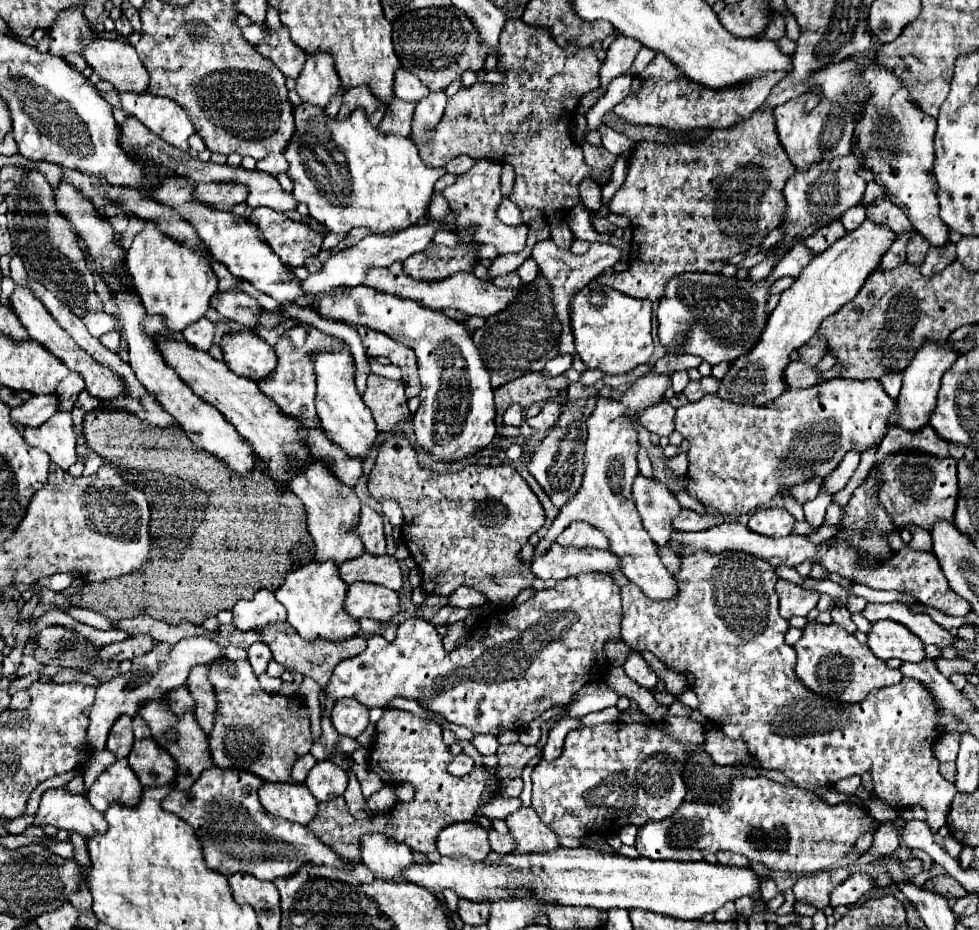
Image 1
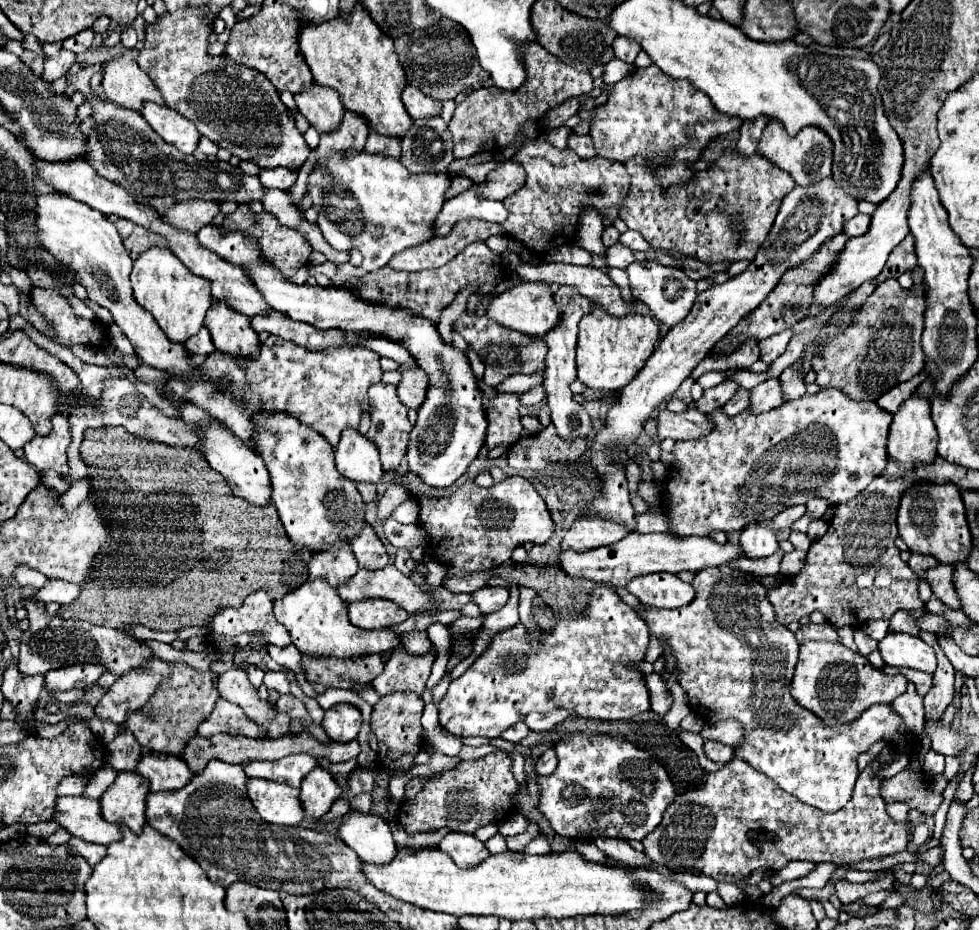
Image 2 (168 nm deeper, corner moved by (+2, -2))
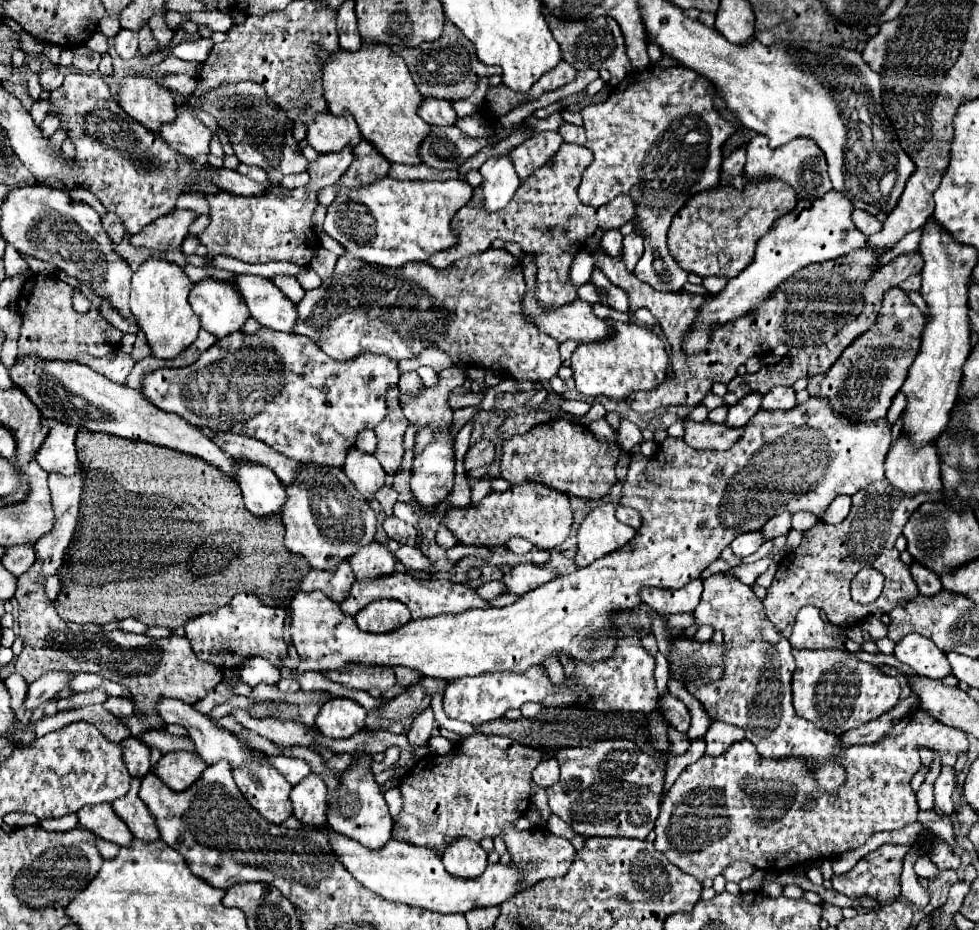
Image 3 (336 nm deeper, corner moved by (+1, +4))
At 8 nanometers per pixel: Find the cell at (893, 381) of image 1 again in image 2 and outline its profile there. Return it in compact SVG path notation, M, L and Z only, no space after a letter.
M924 368L921 371L921 374L917 374L911 382L905 382L905 384L899 384L897 388L891 388L879 402L877 402L877 406L881 408L881 410L885 410L885 412L889 412L889 414L895 414L897 412L897 408L909 398L909 394L911 392L915 392L917 390L917 386L923 382L927 378L927 368Z

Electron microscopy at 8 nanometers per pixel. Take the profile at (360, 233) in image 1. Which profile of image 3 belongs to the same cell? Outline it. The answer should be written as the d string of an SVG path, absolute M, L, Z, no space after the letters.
M488 248L480 254L462 258L448 266L448 270L436 270L424 262L410 262L400 268L374 266L354 258L348 250L338 258L336 272L332 278L324 280L320 288L308 290L306 296L296 304L298 322L294 332L304 334L316 342L330 358L348 360L362 352L384 354L392 360L414 358L418 352L430 344L438 344L448 350L454 362L464 360L468 366L496 368L502 376L514 380L540 380L548 382L558 376L562 366L558 354L558 342L546 334L540 334L522 316L522 294L524 294L522 264L506 250Z

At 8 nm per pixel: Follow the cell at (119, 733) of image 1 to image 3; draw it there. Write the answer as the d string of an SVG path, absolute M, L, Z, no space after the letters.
M126 738L122 742L122 760L132 776L146 776L152 770L150 748L138 738Z

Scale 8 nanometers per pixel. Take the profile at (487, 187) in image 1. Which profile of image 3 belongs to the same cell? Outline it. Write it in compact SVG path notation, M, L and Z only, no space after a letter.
M558 130L550 132L540 132L532 138L528 138L526 142L522 142L520 146L516 146L510 152L510 160L516 168L516 174L520 180L526 180L530 174L534 174L540 166L544 166L554 154L556 150L562 146L562 136Z

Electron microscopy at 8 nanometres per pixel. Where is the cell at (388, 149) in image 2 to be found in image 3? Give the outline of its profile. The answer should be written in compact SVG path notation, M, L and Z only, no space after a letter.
M362 138L362 142L354 148L354 162L342 176L342 184L346 186L370 184L376 178L388 174L390 166L392 164L368 140Z

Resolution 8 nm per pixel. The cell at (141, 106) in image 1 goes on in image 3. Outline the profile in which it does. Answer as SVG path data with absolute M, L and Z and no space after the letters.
M182 104L176 112L176 120L162 126L162 138L178 152L196 158L198 154L208 152L210 144L210 130L190 114L188 106Z

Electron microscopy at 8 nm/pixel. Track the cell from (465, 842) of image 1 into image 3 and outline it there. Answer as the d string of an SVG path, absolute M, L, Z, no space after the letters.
M454 838L454 842L446 846L442 860L450 874L462 878L476 878L486 868L486 852L478 842L470 842L468 838Z

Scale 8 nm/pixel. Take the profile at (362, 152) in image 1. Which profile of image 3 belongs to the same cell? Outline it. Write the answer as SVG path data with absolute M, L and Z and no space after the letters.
M382 176L370 186L336 186L336 200L328 206L324 232L352 252L356 258L380 266L404 266L406 262L426 262L434 252L456 244L450 230L452 216L472 198L472 188L462 180L420 182Z

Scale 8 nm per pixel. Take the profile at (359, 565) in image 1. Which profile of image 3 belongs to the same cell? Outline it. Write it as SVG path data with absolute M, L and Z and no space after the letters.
M394 572L394 574L386 574L382 578L368 578L368 580L356 580L352 584L350 596L346 598L346 602L340 604L344 614L354 616L358 610L362 610L366 604L380 600L380 598L396 598L402 600L410 610L412 610L412 618L428 618L428 616L438 616L438 614L458 614L464 610L472 610L472 608L488 608L490 604L486 600L480 600L478 594L470 588L466 588L464 584L454 584L450 580L418 580L412 578L410 574L404 572Z

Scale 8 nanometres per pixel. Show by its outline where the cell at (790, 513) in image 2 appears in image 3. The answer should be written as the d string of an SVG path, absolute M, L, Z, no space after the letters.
M778 514L778 516L774 516L774 518L770 518L766 524L764 524L764 528L762 528L762 532L766 532L764 536L766 536L766 540L772 540L772 538L776 538L776 536L780 536L780 534L786 534L786 532L790 532L790 522L792 522L792 516L790 514Z

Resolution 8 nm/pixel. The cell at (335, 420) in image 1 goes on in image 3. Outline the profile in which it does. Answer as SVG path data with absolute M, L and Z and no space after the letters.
M352 446L352 450L346 454L344 472L358 488L358 492L368 500L372 500L374 492L386 482L386 472L382 470L378 458L364 450L358 450L356 446Z

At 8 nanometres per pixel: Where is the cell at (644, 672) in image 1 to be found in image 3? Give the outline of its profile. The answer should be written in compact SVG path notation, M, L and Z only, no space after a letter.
M666 692L664 696L660 696L660 710L664 714L664 718L678 730L678 732L686 732L690 728L690 714L686 710L686 706L682 704L680 698L672 696L670 692Z

